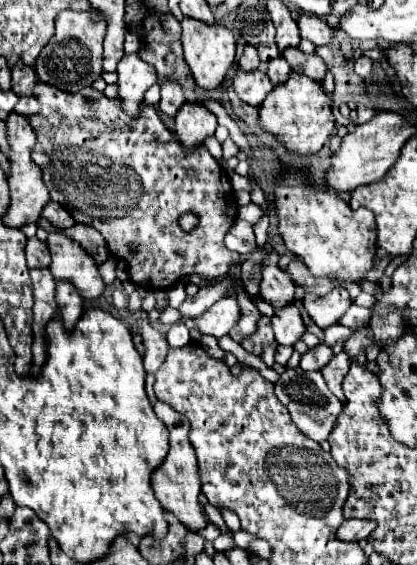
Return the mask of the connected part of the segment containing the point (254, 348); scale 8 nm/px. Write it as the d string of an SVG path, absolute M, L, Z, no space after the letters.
M263 314L263 318L259 320L259 330L255 330L255 334L251 334L251 338L243 338L241 346L243 346L247 352L259 356L259 354L263 352L263 348L265 348L267 344L271 344L271 342L273 342L271 318Z

